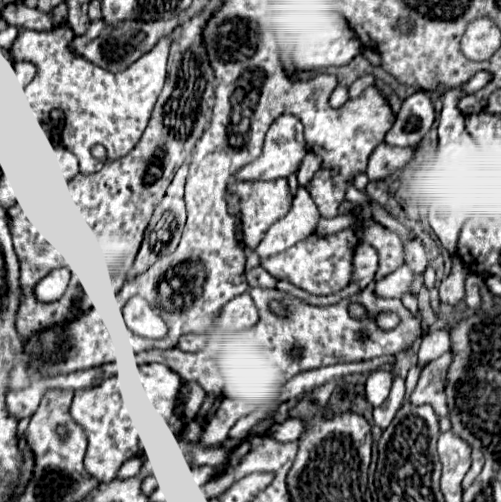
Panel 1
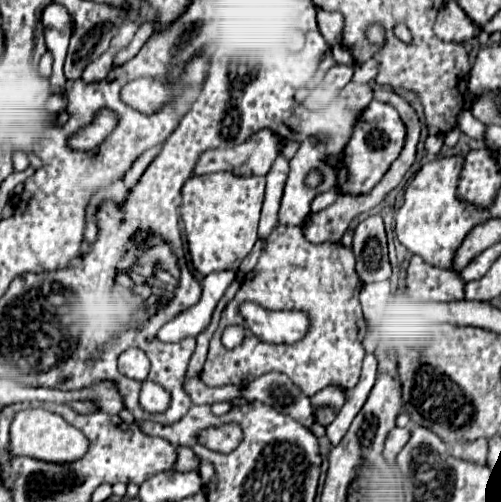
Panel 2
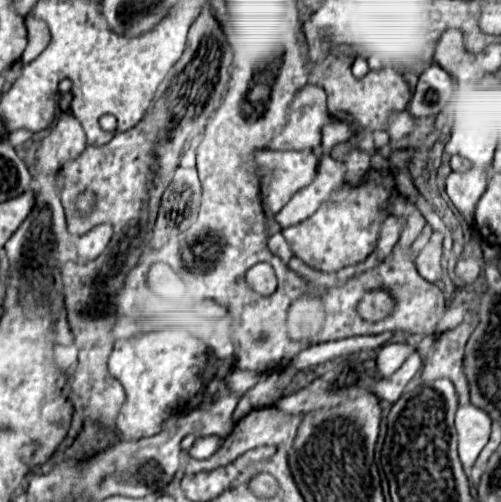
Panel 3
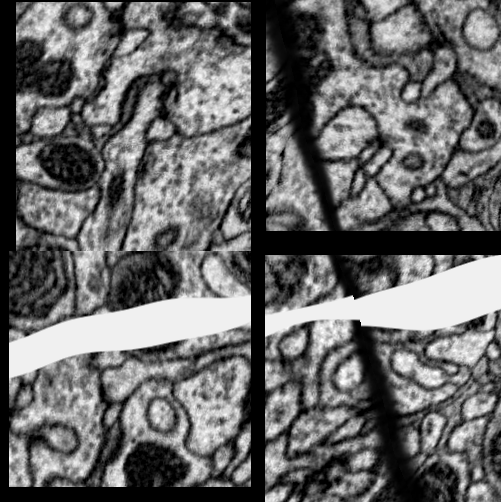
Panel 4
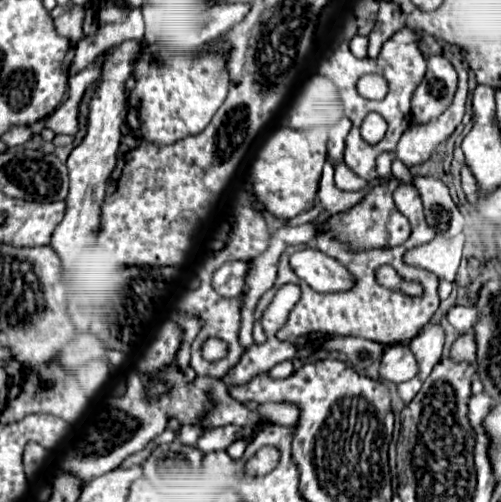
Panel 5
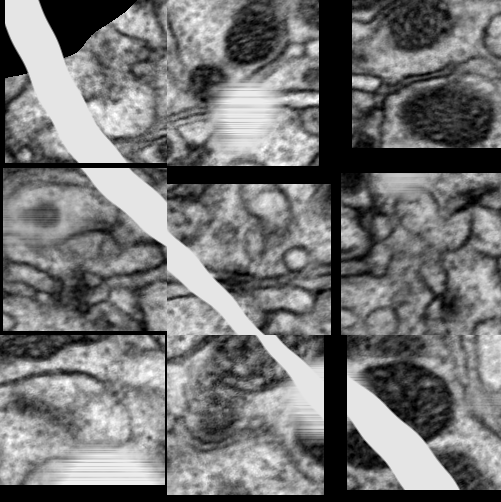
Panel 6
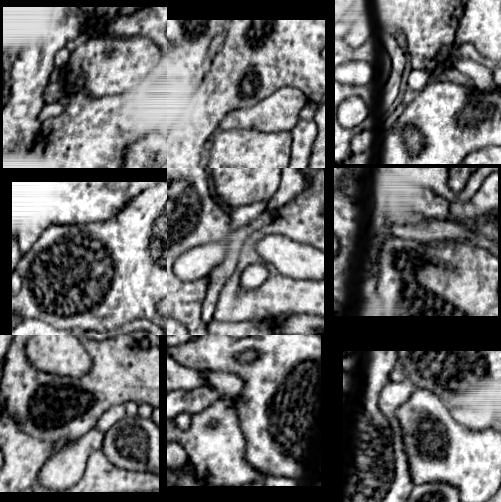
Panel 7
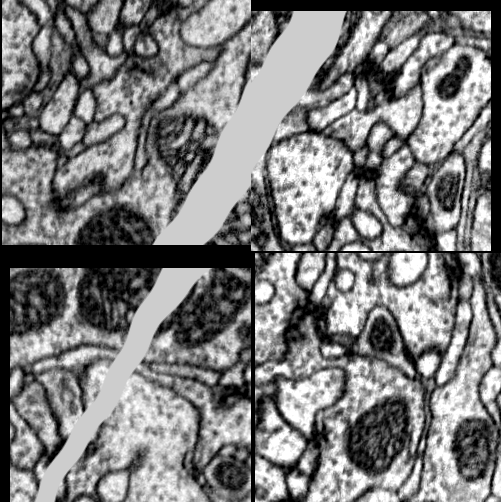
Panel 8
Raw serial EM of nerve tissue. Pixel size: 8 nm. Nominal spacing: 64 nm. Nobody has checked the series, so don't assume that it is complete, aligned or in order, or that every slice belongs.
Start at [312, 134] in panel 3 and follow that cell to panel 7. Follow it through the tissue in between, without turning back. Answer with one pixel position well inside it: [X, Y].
[280, 113]

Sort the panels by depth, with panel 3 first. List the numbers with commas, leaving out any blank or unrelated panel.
3, 1, 4, 5, 7, 2, 6, 8

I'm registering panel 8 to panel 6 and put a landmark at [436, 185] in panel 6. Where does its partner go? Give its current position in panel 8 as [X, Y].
[345, 412]

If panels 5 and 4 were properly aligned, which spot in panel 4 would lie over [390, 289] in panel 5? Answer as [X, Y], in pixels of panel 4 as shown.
[406, 374]

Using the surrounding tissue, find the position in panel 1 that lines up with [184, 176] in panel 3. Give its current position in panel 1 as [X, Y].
[173, 205]

